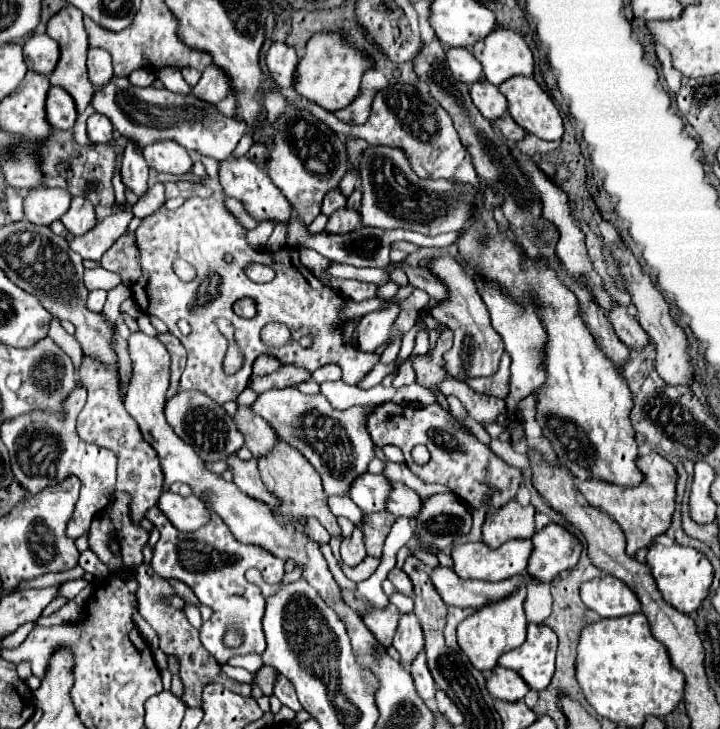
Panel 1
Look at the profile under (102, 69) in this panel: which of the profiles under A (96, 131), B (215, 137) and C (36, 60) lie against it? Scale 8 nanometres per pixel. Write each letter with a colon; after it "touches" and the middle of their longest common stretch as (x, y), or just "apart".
A: apart
B: touches (105, 84)
C: apart

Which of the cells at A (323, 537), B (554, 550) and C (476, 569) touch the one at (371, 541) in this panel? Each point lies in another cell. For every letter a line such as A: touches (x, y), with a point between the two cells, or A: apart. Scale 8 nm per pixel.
A: apart
B: apart
C: apart

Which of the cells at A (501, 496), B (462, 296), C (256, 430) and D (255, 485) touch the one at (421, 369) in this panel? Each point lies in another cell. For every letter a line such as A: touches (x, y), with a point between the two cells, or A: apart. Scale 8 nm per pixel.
A: touches (443, 407)
B: touches (447, 350)
C: apart
D: apart

